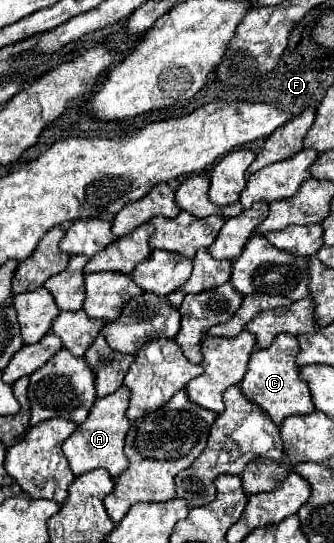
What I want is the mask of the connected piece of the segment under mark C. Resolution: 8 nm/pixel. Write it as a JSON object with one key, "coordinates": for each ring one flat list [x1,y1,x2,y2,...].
{"coordinates":[[278,335,270,347,258,349,250,355,246,377,240,383,244,397,248,397,254,405,258,403,258,407,262,407,262,411,266,411,276,425,280,425,288,415,308,415,314,411,310,389,298,375,298,351,300,349,294,335]]}

